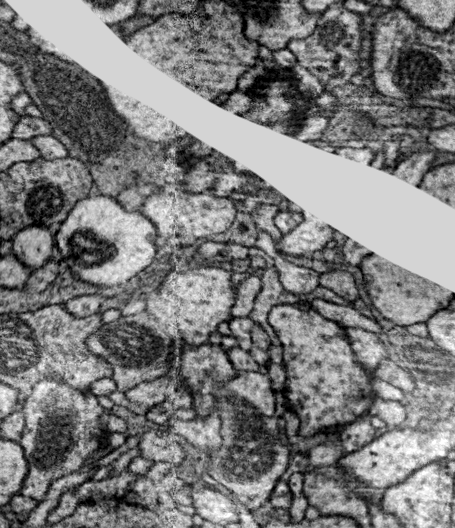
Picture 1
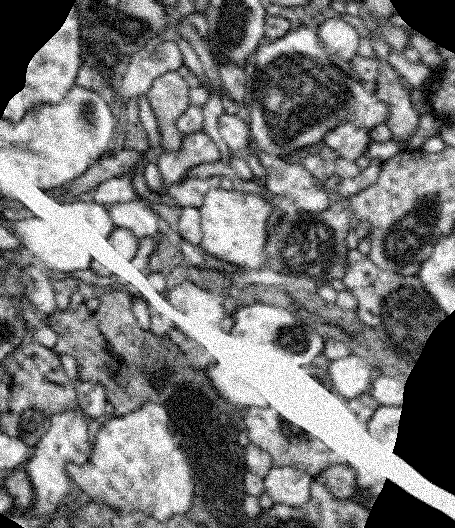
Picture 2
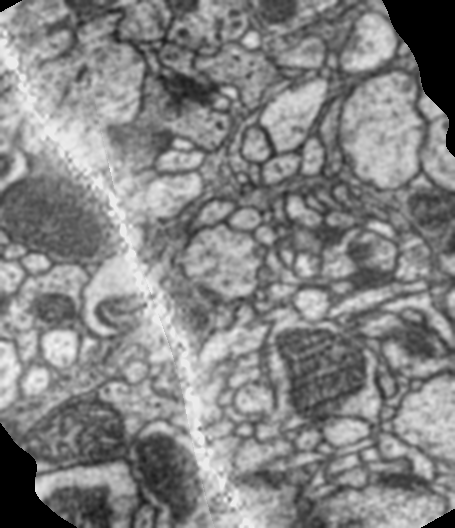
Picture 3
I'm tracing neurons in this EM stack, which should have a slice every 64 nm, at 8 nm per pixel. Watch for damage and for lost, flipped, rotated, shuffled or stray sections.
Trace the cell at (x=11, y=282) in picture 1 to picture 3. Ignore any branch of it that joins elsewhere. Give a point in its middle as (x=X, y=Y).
(x=37, y=379)

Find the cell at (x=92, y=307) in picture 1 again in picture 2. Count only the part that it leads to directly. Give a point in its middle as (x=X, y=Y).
(x=346, y=299)

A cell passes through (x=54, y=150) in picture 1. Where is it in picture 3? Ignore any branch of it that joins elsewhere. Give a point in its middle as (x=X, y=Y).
(x=36, y=264)

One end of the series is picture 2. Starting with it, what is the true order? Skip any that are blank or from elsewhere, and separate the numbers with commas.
2, 3, 1

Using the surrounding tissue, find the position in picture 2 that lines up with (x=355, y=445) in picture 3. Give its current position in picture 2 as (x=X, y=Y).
(x=351, y=27)

